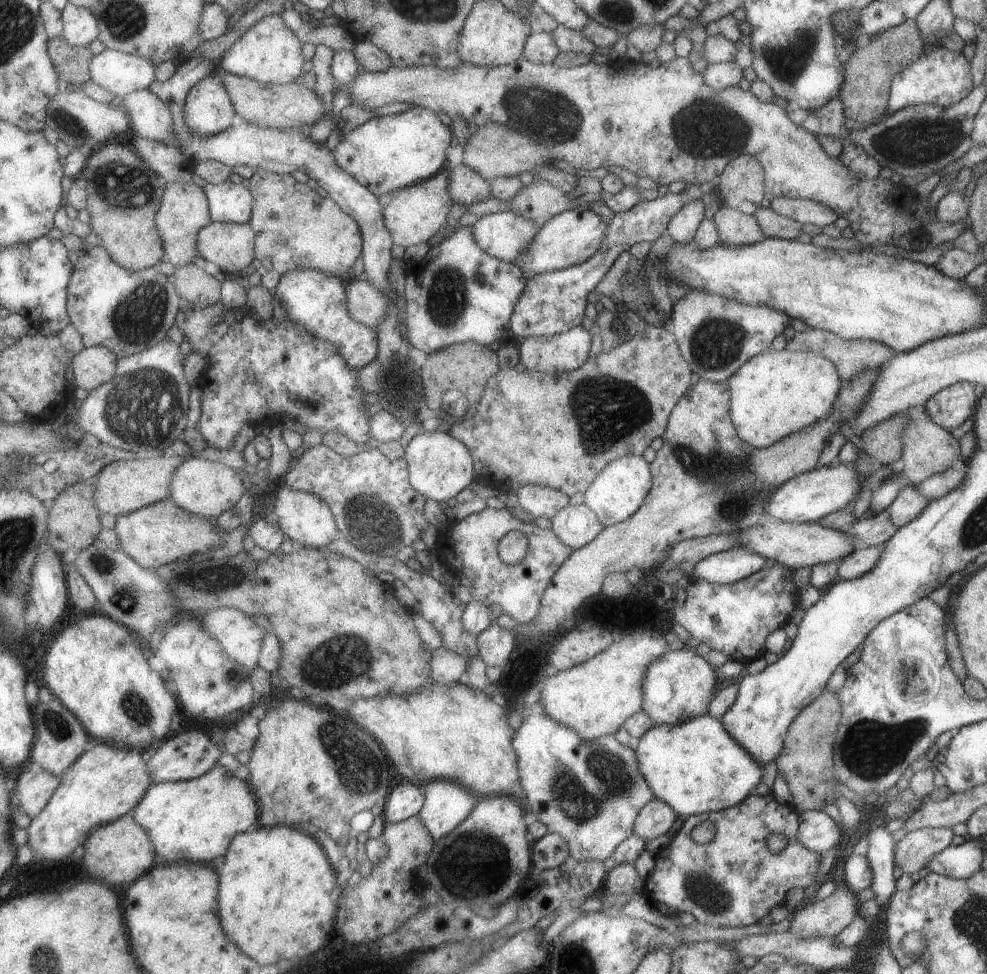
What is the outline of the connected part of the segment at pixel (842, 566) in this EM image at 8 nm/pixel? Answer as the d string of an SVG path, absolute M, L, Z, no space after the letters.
M873 545L855 550L838 562L837 574L841 581L856 579L867 574L878 563L881 553L884 551L883 545Z

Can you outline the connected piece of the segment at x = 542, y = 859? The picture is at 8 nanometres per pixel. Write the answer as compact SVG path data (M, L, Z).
M547 833L533 842L535 869L546 871L564 864L571 856L569 843L559 833Z

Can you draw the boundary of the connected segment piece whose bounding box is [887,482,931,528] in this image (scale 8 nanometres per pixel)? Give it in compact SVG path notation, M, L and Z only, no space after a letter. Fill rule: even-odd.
M908 482L907 485L903 485L899 489L893 502L888 504L887 512L890 516L890 521L897 528L905 526L923 512L930 500L925 495L922 495L915 485Z

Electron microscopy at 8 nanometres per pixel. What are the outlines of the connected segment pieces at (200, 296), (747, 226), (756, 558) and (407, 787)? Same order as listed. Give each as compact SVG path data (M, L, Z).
M193 263L178 267L173 283L183 300L206 307L222 300L222 283Z
M724 205L715 212L712 221L716 226L719 245L744 247L757 244L765 237L753 215Z
M735 547L728 551L710 554L700 560L691 572L692 578L703 579L710 583L732 583L765 567L764 556L748 548Z
M416 782L401 784L388 796L383 810L386 822L400 823L419 815L425 804L423 787Z

